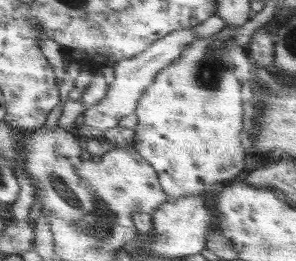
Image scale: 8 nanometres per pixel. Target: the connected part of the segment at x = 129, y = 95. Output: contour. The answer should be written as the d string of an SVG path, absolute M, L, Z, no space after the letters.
M194 28L170 32L164 38L154 41L140 54L129 59L120 59L113 65L114 81L107 86L106 95L98 103L88 108L85 114L80 116L78 125L92 126L92 128L96 128L96 130L100 130L102 133L104 130L118 126L124 116L135 112L138 101L142 93L144 93L144 89L152 84L154 77L162 70L162 67L166 67L170 62L176 60L176 57L180 56L180 53L184 51L184 47L190 41L198 38L200 37Z

